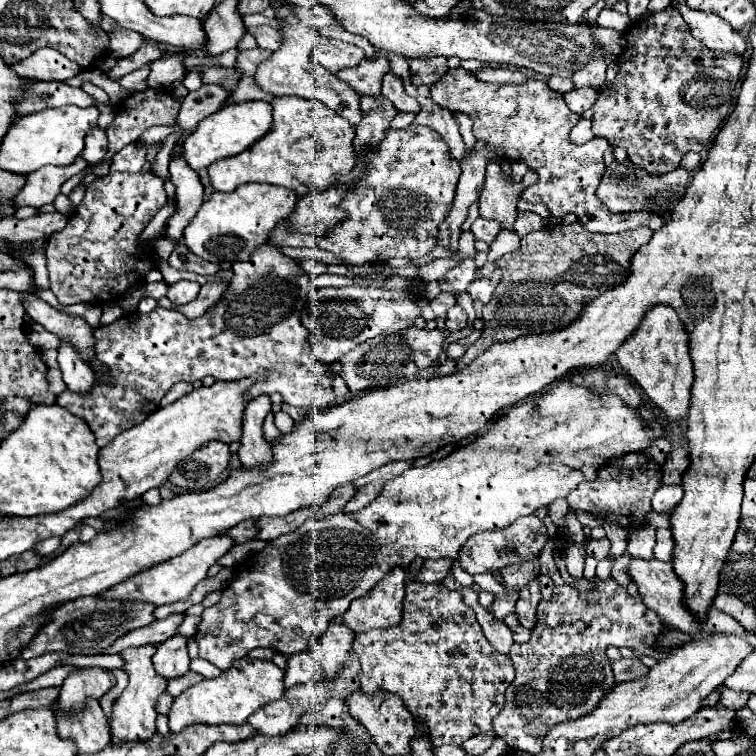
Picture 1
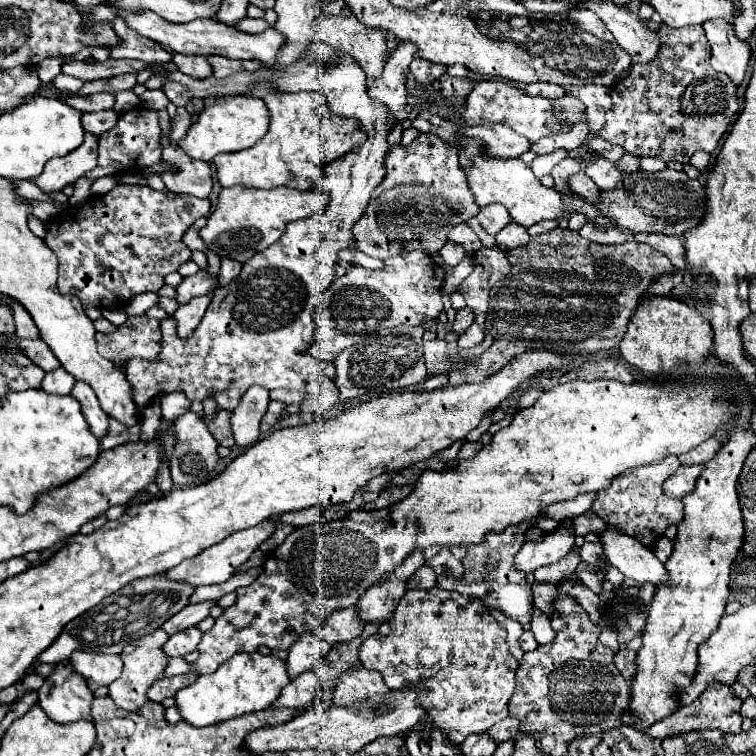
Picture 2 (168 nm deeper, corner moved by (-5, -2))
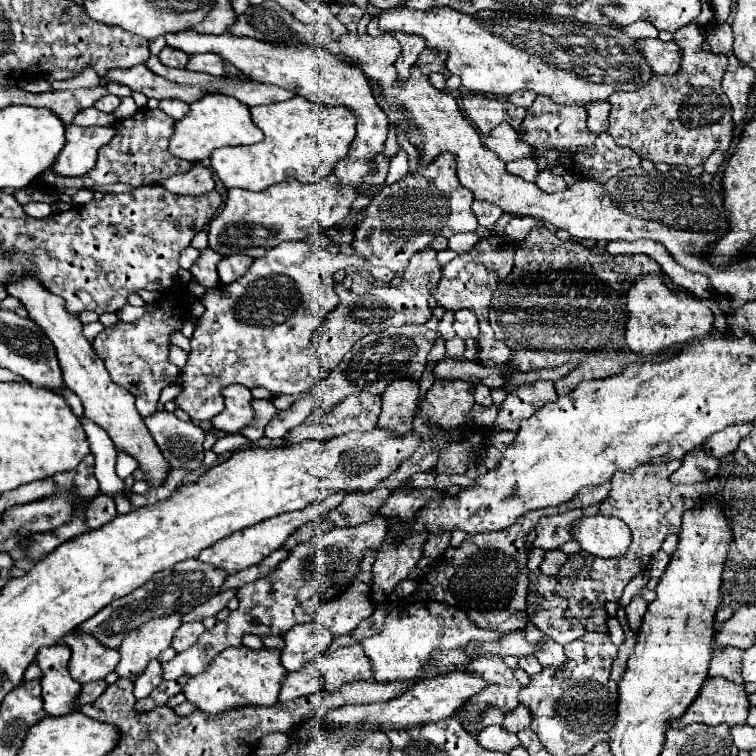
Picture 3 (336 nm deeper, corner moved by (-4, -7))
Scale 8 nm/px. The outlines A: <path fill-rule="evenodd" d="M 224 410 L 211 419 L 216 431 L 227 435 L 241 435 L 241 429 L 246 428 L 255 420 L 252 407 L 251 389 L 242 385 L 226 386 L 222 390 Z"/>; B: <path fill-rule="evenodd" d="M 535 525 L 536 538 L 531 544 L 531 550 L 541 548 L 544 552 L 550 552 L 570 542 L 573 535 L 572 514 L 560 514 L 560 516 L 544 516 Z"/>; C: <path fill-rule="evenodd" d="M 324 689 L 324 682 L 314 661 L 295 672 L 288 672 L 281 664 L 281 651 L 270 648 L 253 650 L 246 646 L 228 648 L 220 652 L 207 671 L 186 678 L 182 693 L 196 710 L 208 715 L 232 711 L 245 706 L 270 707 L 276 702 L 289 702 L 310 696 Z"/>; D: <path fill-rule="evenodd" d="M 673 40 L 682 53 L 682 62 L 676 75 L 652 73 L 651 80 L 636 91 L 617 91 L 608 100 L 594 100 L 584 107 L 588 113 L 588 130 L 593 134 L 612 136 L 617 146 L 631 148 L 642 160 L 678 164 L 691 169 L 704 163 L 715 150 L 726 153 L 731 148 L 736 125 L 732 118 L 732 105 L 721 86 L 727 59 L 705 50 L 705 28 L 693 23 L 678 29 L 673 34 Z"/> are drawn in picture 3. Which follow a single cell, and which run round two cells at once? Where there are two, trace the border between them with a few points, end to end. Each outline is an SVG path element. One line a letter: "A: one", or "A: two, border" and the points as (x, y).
A: one
B: one
C: two, border (288, 672), (281, 680), (278, 693), (279, 700)
D: two, border (609, 100), (610, 109), (606, 133)

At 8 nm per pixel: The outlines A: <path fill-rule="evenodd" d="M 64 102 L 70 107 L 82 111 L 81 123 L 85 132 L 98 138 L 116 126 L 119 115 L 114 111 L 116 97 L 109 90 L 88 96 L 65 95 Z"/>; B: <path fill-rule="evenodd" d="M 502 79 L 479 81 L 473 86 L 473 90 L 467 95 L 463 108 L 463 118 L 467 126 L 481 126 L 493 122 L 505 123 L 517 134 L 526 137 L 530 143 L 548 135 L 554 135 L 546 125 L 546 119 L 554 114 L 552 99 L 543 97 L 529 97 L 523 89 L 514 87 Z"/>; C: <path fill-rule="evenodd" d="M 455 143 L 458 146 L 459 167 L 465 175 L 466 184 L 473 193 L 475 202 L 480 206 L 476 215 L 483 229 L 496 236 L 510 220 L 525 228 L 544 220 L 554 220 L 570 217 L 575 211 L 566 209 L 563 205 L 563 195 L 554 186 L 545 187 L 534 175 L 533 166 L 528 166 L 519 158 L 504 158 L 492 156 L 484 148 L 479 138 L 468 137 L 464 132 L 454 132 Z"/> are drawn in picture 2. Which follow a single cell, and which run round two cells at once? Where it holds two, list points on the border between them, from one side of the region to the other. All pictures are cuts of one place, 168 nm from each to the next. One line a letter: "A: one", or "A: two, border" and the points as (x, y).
A: two, border (112, 109), (97, 110), (82, 112)
B: one
C: two, border (480, 207), (486, 203), (499, 202), (505, 208), (510, 219)

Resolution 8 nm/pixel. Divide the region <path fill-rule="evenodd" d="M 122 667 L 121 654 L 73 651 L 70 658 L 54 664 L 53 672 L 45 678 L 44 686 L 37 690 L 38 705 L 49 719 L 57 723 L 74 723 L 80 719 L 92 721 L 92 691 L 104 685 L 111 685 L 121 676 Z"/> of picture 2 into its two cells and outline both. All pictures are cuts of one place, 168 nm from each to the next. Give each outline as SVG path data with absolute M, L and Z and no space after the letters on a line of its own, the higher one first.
M73 651L71 663L77 673L84 677L87 687L96 690L108 686L119 676L123 667L121 654L105 654L88 651Z
M70 658L54 664L53 672L45 678L44 686L37 693L38 705L49 719L57 723L74 723L80 719L92 721L90 707L94 694L87 687L84 677L75 671Z

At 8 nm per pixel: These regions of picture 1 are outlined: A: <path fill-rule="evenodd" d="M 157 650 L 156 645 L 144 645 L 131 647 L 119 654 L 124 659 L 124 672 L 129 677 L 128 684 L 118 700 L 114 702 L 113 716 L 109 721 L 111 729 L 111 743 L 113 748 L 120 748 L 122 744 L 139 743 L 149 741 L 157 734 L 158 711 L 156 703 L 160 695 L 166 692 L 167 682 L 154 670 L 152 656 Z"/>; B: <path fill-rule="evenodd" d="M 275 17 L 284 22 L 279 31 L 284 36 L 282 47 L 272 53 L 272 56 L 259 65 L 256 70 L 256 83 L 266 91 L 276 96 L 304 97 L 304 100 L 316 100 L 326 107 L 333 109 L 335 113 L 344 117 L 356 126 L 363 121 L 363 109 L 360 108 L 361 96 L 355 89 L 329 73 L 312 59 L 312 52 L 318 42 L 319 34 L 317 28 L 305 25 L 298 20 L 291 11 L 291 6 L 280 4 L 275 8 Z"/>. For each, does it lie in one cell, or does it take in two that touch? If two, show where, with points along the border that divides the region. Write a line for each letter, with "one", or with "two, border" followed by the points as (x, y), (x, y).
A: one
B: one

